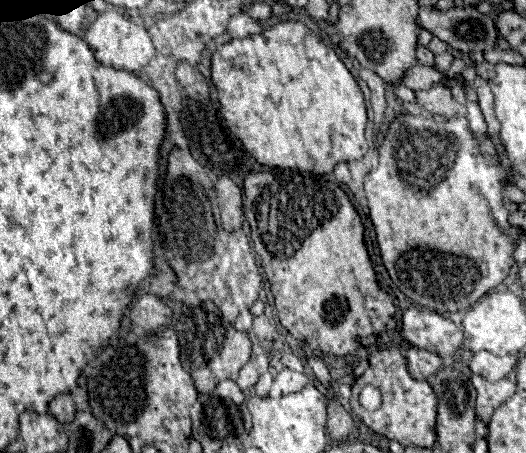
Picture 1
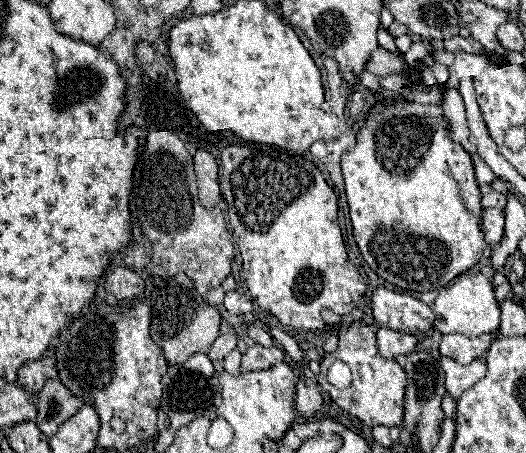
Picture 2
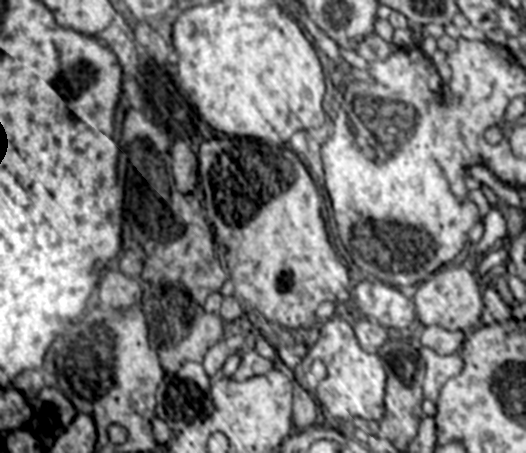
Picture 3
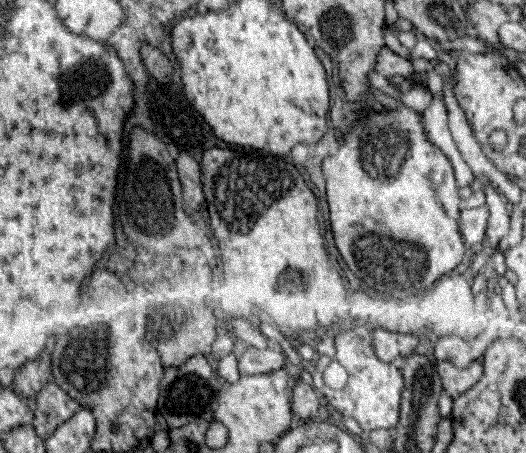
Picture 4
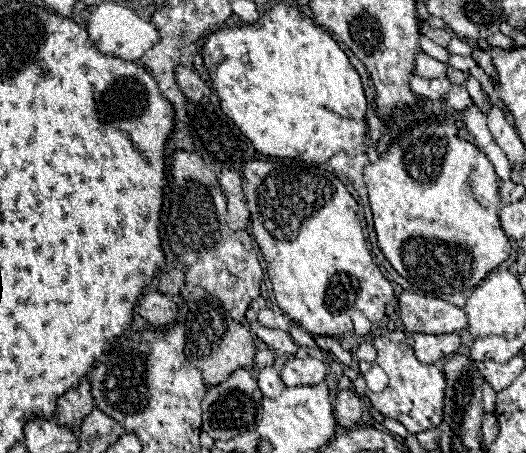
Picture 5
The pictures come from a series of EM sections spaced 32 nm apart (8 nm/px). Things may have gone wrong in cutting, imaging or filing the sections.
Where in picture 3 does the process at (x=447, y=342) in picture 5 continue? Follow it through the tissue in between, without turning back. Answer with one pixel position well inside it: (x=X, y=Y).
(x=370, y=335)

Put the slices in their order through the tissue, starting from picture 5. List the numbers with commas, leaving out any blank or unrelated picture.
5, 4, 2, 1, 3

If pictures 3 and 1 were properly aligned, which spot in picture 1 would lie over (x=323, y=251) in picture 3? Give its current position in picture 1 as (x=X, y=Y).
(x=370, y=280)

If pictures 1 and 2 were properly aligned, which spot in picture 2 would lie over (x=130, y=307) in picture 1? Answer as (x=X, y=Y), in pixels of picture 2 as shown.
(x=102, y=276)

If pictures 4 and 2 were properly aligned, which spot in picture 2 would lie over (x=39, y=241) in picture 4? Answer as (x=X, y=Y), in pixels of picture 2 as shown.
(x=57, y=239)

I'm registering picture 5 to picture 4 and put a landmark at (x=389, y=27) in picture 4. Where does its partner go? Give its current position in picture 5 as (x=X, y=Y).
(x=419, y=27)

